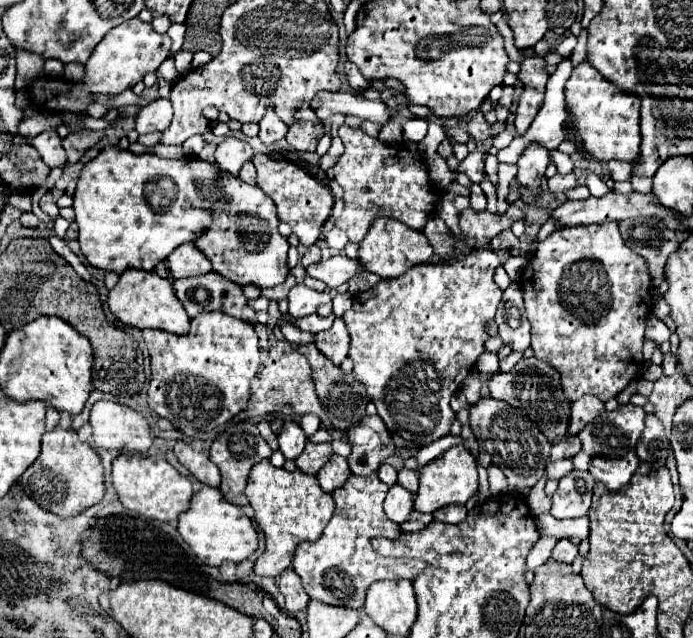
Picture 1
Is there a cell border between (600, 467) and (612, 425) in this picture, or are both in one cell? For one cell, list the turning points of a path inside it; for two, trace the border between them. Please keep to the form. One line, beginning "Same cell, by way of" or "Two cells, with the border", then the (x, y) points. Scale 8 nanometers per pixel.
Two cells, with the border (592, 459), (596, 457), (620, 458), (621, 456), (627, 454), (627, 452), (636, 451)

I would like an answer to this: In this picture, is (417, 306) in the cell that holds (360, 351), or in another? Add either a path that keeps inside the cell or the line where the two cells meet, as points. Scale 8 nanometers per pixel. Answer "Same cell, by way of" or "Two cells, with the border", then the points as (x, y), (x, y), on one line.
Same cell, by way of (402, 335)

